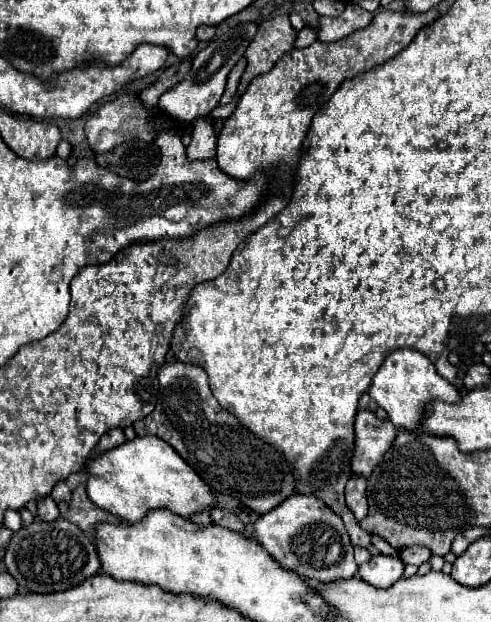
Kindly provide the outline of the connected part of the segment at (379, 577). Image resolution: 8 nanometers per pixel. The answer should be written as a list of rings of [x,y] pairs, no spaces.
[[[372,556],[358,568],[358,576],[376,588],[390,588],[404,572],[404,562],[396,556]]]

